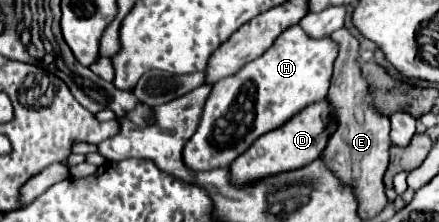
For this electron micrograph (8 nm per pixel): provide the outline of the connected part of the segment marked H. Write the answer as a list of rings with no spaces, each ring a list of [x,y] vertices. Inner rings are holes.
[[[302,27],[286,29],[262,57],[246,63],[238,73],[214,85],[200,127],[182,151],[186,167],[192,171],[226,167],[260,135],[284,125],[310,103],[324,99],[336,55],[338,43],[332,37],[310,39]]]

